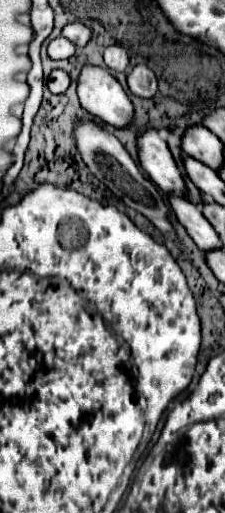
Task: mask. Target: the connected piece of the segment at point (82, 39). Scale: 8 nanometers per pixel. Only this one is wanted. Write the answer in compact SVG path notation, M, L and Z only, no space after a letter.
M69 23L63 29L63 37L69 39L73 45L77 45L77 49L83 49L91 39L91 29L85 27L83 23Z

